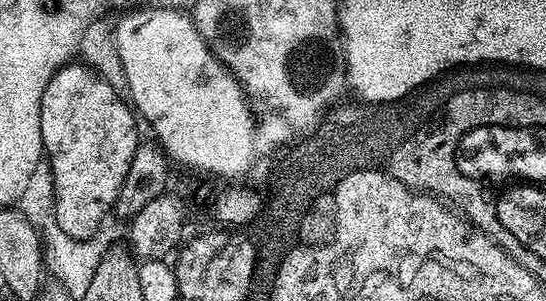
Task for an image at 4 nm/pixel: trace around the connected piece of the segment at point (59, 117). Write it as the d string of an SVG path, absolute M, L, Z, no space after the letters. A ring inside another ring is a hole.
M83 63L63 65L44 91L40 131L42 148L48 161L50 157L50 173L54 176L52 221L72 240L91 240L106 212L113 210L128 167L132 167L132 155L136 155L140 143L139 122L135 110L120 98L118 91Z

